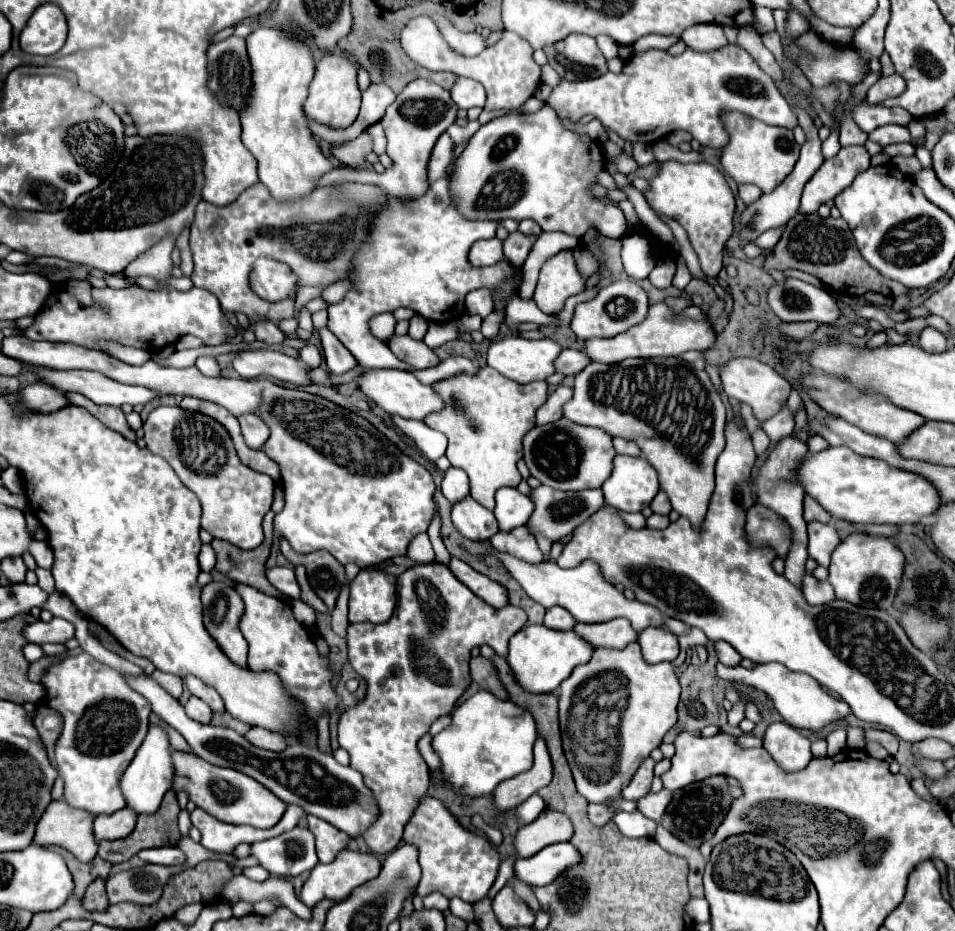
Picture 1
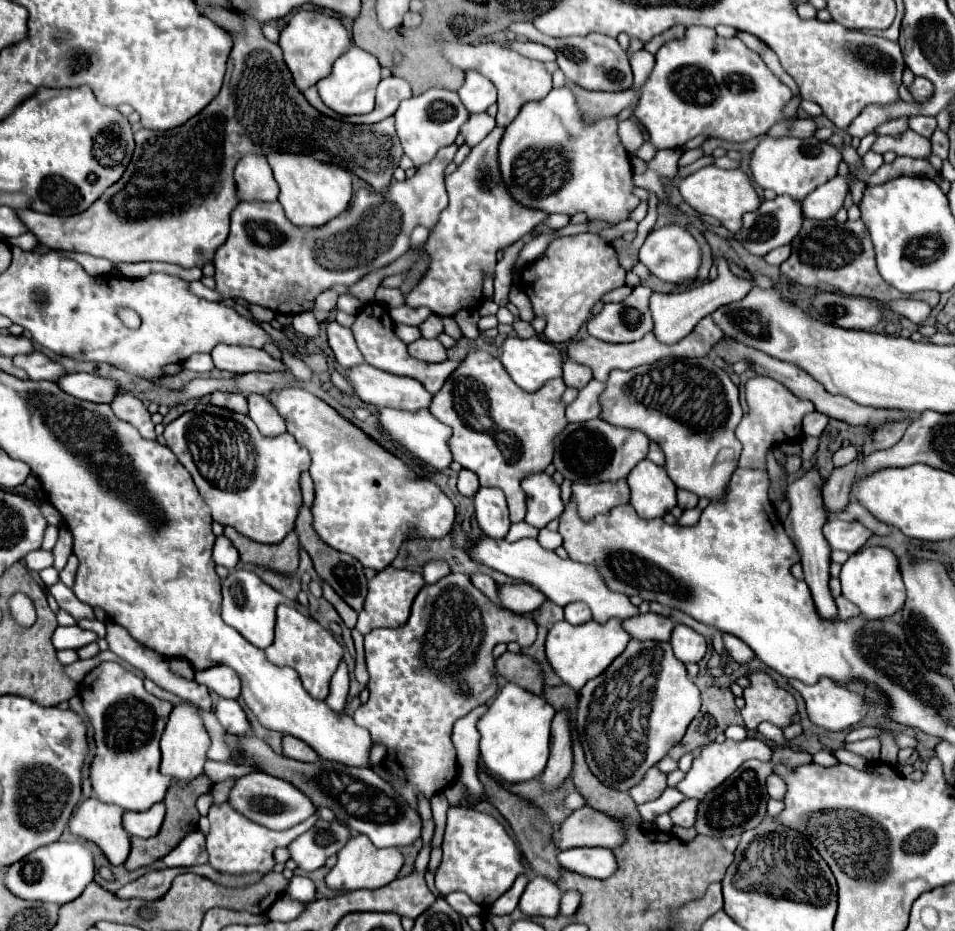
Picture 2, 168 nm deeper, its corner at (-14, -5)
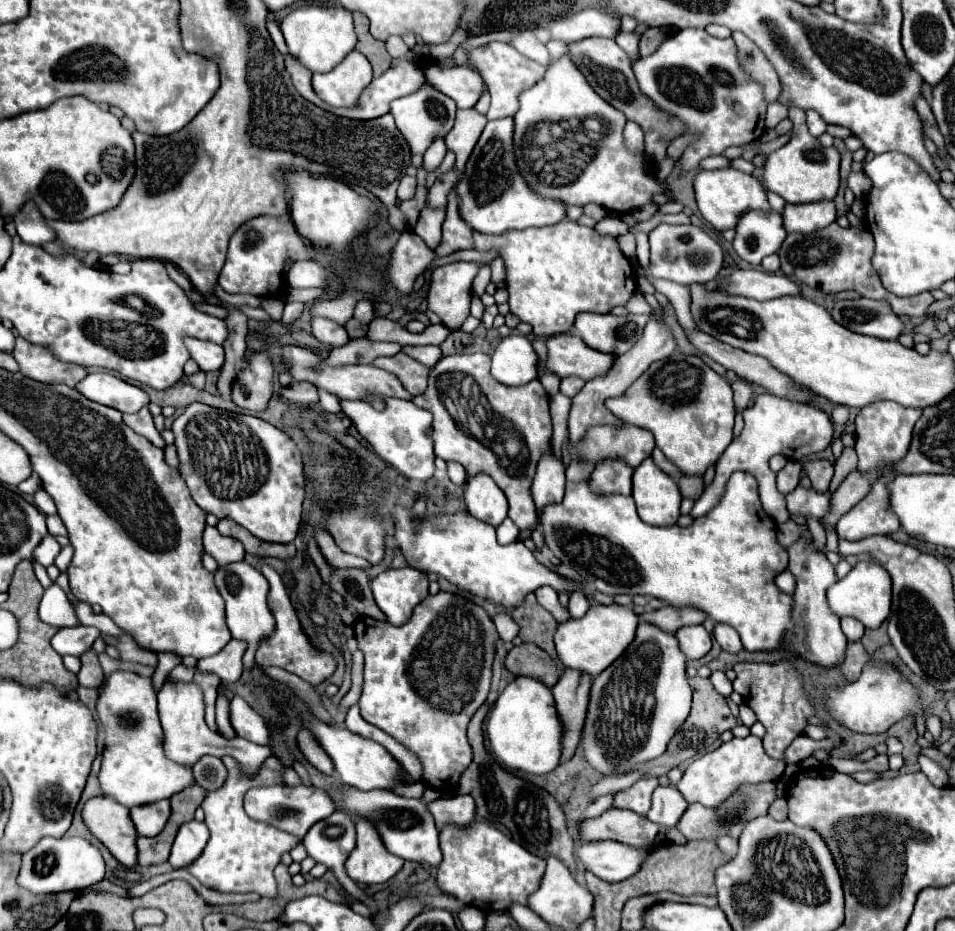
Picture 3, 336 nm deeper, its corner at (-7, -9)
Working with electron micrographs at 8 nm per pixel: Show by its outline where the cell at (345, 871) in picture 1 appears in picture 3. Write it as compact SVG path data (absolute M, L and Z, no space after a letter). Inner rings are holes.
M359 817L357 819L357 847L347 859L347 873L359 883L385 883L401 867L403 859L389 853L381 841L381 835L373 823Z

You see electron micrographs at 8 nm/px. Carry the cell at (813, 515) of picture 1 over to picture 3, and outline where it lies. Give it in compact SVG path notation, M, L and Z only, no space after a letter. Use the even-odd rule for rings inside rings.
M845 447L843 449L843 455L835 461L835 475L833 475L833 481L831 481L831 487L829 491L837 489L841 485L841 481L857 469L857 455L855 455L855 449L853 447Z

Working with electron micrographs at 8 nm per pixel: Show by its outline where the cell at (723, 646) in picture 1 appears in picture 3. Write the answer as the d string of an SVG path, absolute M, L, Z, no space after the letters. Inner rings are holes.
M717 623L713 635L715 635L715 639L717 639L717 643L721 645L723 651L739 653L743 649L741 639L739 639L739 633L731 625L727 625L727 623Z

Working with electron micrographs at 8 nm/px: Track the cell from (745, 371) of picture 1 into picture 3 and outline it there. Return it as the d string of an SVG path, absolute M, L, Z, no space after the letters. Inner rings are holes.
M767 393L759 395L755 399L755 405L749 407L747 411L743 411L743 421L745 421L745 427L743 427L739 439L735 439L725 449L725 453L719 457L715 479L705 489L701 499L695 503L691 515L701 517L701 515L709 513L715 507L715 503L719 503L731 473L751 471L759 481L759 497L761 497L765 511L775 519L775 523L781 525L789 519L789 511L785 507L785 497L775 487L775 473L769 471L769 459L773 455L783 455L791 461L801 461L803 457L825 451L833 439L833 423L829 419L829 415L815 405L795 403L795 401L781 399L781 397L767 395Z

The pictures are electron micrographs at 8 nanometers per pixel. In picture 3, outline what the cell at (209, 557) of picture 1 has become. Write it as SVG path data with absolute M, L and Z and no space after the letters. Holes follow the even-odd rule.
M205 525L203 547L205 547L207 553L211 553L215 557L215 561L219 565L227 565L227 563L235 563L235 561L243 561L245 559L243 543L239 543L233 537L221 537L217 533L217 529L211 527L211 525Z

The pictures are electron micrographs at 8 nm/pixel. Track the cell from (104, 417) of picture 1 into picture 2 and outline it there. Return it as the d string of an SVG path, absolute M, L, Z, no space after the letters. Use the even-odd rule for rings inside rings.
M118 395L112 399L110 407L118 419L134 425L144 439L156 439L154 425L150 421L150 413L138 399L128 397L128 395Z

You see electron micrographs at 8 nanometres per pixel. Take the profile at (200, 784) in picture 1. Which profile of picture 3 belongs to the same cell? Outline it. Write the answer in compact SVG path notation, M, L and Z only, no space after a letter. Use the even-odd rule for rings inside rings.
M273 785L273 787L253 787L245 795L245 813L249 817L255 817L257 821L267 821L299 839L305 837L309 827L325 817L329 817L335 811L333 799L327 795L327 791L319 787L289 787L289 785Z

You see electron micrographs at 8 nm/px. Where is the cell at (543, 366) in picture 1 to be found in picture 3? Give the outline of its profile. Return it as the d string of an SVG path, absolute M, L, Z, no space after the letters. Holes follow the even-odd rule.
M507 335L493 351L491 375L509 387L519 387L537 377L537 353L525 335Z

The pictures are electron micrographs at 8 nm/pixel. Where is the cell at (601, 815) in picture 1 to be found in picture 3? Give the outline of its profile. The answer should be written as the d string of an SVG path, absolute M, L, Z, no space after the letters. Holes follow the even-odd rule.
M659 785L653 793L653 807L647 813L647 817L659 823L661 827L673 827L683 817L687 807L689 803L683 799L683 795L675 787Z

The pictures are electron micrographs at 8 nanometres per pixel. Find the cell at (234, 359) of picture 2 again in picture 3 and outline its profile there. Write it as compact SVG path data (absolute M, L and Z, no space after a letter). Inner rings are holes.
M185 337L185 347L197 361L201 371L219 371L223 365L223 347L211 341Z

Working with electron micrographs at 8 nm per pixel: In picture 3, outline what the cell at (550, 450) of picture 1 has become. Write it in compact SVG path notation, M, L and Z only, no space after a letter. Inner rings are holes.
M611 425L591 427L583 441L571 445L573 459L587 459L599 463L607 455L623 455L631 467L641 465L643 459L651 457L655 449L655 437L651 431L645 431L635 425L625 425L621 429Z

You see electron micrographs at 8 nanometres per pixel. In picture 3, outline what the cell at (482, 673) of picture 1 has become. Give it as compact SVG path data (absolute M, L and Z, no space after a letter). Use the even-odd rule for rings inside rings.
M523 643L519 647L513 647L505 659L505 665L513 675L531 675L547 683L547 687L553 687L559 681L557 663L553 663L553 659L535 643ZM553 671L555 671L555 681L553 681Z

